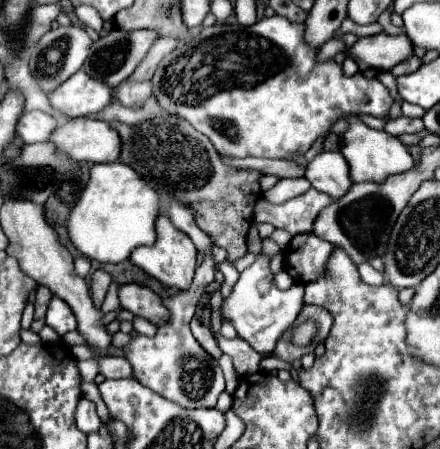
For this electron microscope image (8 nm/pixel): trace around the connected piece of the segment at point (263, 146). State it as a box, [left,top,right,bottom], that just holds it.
[152,16,394,159]

